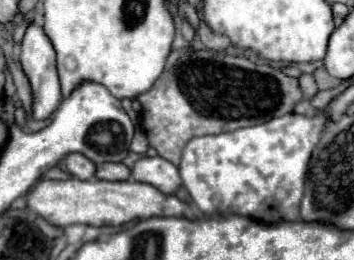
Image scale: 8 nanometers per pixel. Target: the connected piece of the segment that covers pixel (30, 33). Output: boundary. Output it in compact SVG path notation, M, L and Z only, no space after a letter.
M32 23L26 29L26 35L22 39L20 63L22 63L22 69L32 87L32 119L40 121L40 119L52 117L52 113L58 109L58 103L62 101L60 81L58 81L58 73L56 73L56 55L54 55L54 47L52 47L50 39L42 31L42 27L38 27L36 23Z

